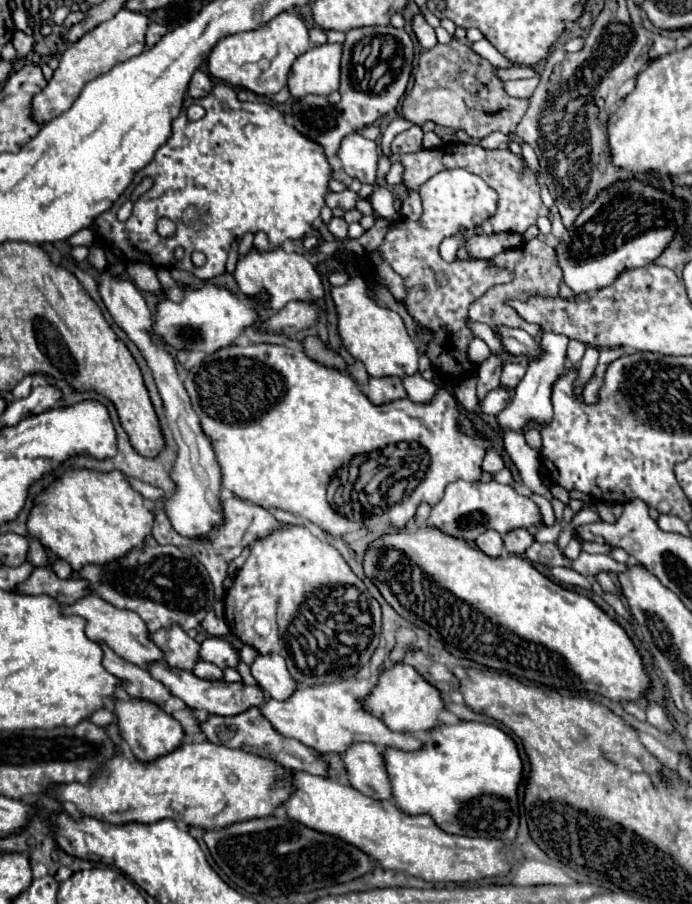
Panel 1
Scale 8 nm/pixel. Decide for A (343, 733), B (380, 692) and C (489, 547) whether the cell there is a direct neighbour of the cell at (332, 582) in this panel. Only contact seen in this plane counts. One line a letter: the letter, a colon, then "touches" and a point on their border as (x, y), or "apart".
A: touches (327, 683)
B: apart
C: apart

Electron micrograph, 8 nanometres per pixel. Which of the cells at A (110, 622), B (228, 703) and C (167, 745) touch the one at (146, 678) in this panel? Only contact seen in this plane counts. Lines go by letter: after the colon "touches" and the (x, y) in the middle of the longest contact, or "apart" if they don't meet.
A: touches (121, 657)
B: touches (159, 681)
C: touches (147, 701)

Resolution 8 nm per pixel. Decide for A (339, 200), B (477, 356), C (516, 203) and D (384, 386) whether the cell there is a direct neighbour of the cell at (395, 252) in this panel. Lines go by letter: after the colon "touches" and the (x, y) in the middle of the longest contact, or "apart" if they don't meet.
A: apart
B: touches (468, 355)
C: touches (481, 179)
D: apart

